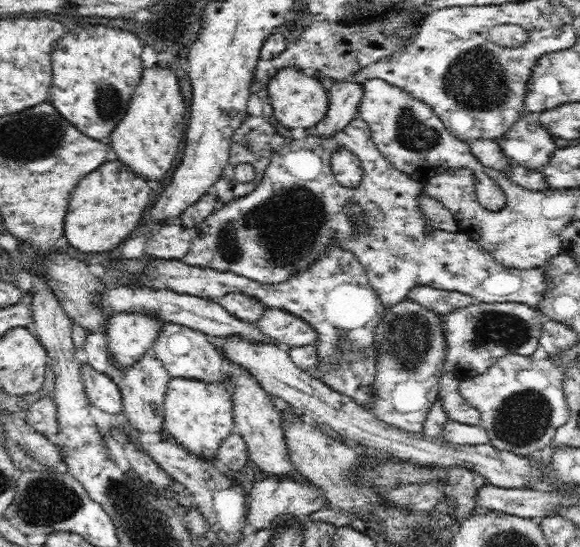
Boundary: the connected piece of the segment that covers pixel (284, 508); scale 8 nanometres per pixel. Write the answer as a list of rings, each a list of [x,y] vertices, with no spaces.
[[[268,477],[253,483],[253,487],[248,496],[250,501],[247,517],[250,527],[254,531],[263,530],[264,527],[273,522],[278,515],[290,514],[302,519],[314,511],[321,510],[330,505],[325,498],[324,492],[315,485],[309,483],[309,480],[302,477],[278,478]]]

